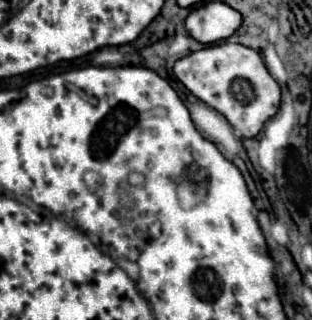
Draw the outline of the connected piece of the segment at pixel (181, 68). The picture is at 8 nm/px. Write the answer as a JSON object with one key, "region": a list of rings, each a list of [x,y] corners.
{"region":[[[217,43],[189,53],[173,67],[177,79],[203,103],[225,115],[239,137],[255,137],[265,121],[279,111],[281,89],[257,51],[237,43]]]}

